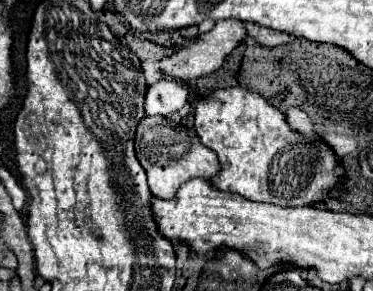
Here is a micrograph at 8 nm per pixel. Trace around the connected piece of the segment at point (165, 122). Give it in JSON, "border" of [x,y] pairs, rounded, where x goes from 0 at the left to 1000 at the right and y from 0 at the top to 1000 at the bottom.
{"border":[[[391,399],[375,412],[365,447],[365,536],[397,598],[397,639],[408,674],[434,687],[461,687],[483,632],[504,619],[568,619],[568,605],[590,591],[584,536],[536,488],[531,460],[509,454],[499,433],[445,399]]]}

